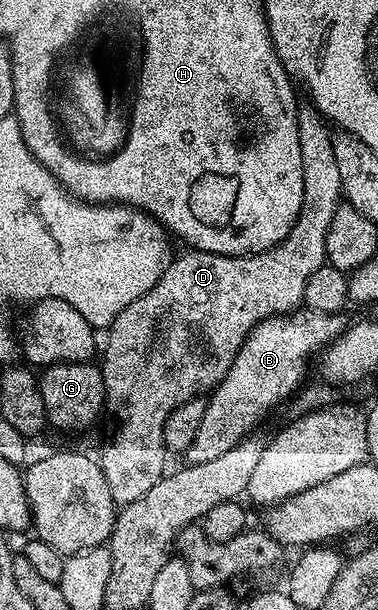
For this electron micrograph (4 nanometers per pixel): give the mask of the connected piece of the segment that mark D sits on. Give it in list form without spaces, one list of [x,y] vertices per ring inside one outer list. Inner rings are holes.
[[[308,103],[301,104],[297,108],[296,118],[298,119],[298,147],[302,155],[302,207],[290,235],[286,235],[283,243],[274,246],[273,249],[267,249],[264,253],[250,253],[247,257],[227,257],[217,253],[202,253],[199,251],[188,251],[185,257],[177,256],[169,265],[168,270],[162,275],[162,279],[158,279],[155,287],[150,291],[146,291],[146,295],[134,299],[134,303],[130,303],[130,307],[123,309],[114,319],[114,323],[109,325],[106,330],[108,342],[105,345],[103,342],[102,357],[104,353],[104,361],[101,360],[99,366],[100,374],[104,377],[104,395],[110,402],[110,413],[112,409],[113,415],[116,416],[116,426],[112,429],[112,438],[101,447],[100,453],[98,452],[98,460],[102,475],[106,475],[106,483],[110,486],[110,495],[117,507],[134,503],[134,499],[142,499],[142,495],[146,495],[146,491],[150,491],[150,487],[154,487],[154,483],[158,483],[160,478],[164,476],[166,472],[166,466],[164,466],[164,457],[166,458],[164,428],[169,415],[182,403],[193,401],[195,397],[207,394],[219,385],[220,380],[230,371],[237,351],[240,350],[242,343],[247,339],[248,333],[255,325],[271,317],[291,315],[297,312],[301,308],[304,299],[306,279],[310,279],[310,275],[314,275],[314,271],[318,271],[318,267],[326,264],[324,260],[326,255],[326,233],[330,231],[330,219],[334,219],[334,211],[342,203],[340,191],[342,179],[338,176],[338,163],[334,159],[334,147],[332,146],[333,130],[330,128],[329,122],[321,117],[320,112],[313,109],[311,104]]]

